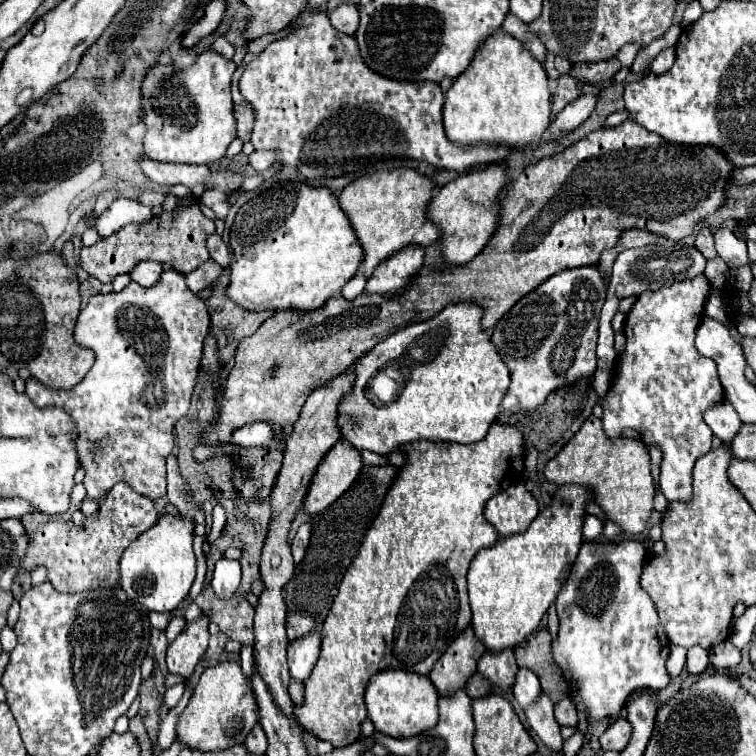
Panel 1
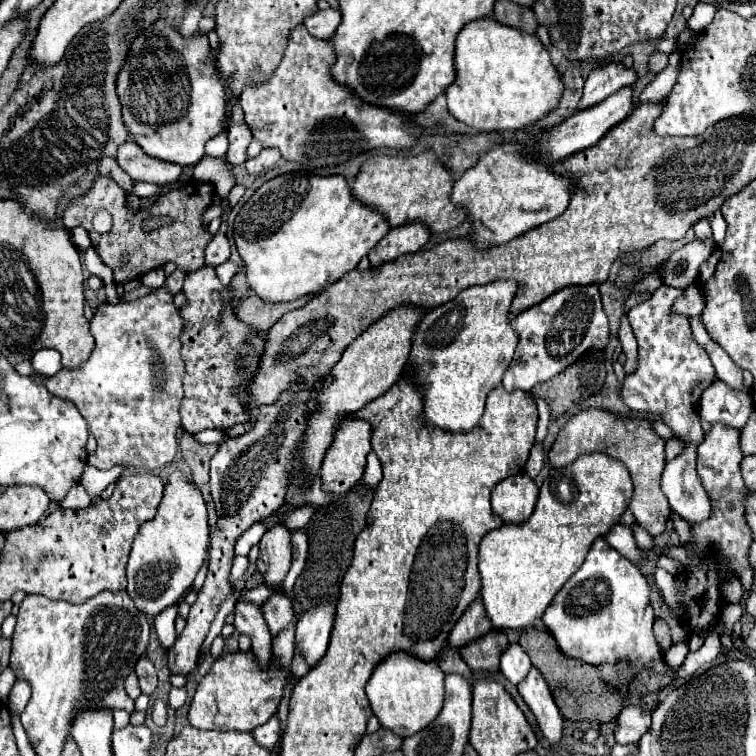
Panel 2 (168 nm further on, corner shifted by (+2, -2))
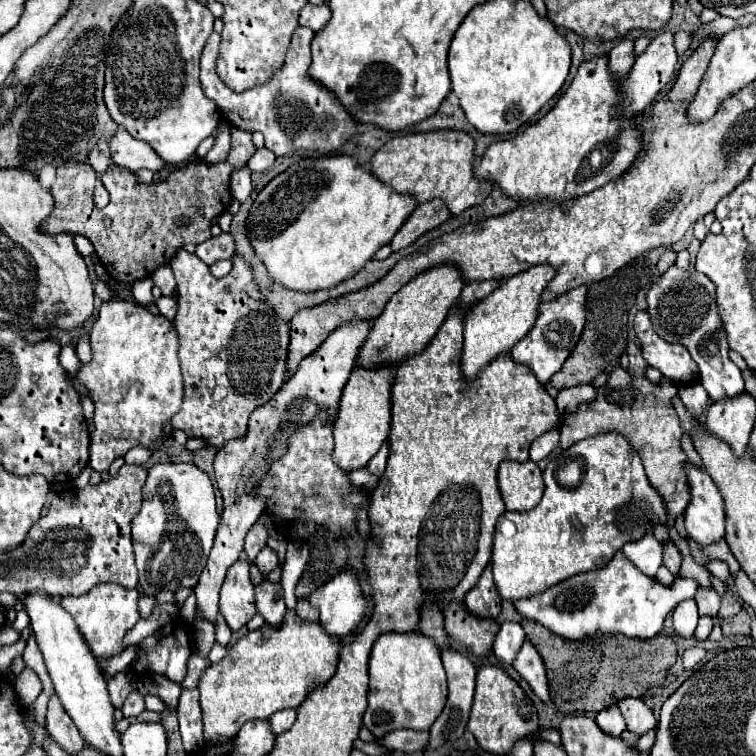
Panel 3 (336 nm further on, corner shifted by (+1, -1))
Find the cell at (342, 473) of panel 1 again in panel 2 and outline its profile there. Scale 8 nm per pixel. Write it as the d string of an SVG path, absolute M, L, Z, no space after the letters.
M347 418L345 424L341 424L335 432L333 444L327 450L323 464L321 464L321 488L323 492L329 494L345 494L349 492L361 478L365 472L365 458L371 450L371 426L365 424L359 418Z

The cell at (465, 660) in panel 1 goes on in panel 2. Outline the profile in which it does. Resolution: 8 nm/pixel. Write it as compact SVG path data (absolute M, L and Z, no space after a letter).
M477 598L477 600L471 604L471 608L469 608L469 610L459 618L459 622L455 624L453 632L449 634L447 646L449 646L449 648L455 648L455 650L461 650L461 648L465 648L465 644L471 644L473 640L485 636L489 630L491 630L491 622L489 622L489 618L485 616L481 598Z

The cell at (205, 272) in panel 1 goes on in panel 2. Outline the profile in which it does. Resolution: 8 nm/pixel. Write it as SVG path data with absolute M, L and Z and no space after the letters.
M203 266L195 272L189 272L185 276L185 284L183 284L183 294L187 296L189 304L185 308L181 308L181 316L185 320L185 334L183 334L183 362L185 362L185 376L183 376L183 402L181 402L181 428L187 432L201 432L205 428L231 428L235 424L247 422L251 418L251 412L247 412L241 406L241 396L237 388L247 386L259 366L259 358L265 346L265 338L263 332L249 332L249 326L245 326L241 320L237 322L233 318L233 314L229 314L229 310L225 310L221 292L225 288L219 284L215 268L213 266Z

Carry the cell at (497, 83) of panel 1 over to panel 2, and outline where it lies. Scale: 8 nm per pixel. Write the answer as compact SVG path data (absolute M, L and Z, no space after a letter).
M493 18L469 22L457 36L455 44L457 78L445 90L447 110L455 120L461 120L469 130L475 132L515 132L541 120L553 110L563 92L559 72L553 68L549 52L537 40L535 34L525 34L515 28L497 24Z

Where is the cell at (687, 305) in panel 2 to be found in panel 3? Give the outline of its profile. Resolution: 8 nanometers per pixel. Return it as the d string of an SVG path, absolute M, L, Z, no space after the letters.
M672 265L646 293L648 313L654 323L654 331L670 341L682 343L700 369L700 383L706 387L712 401L724 397L736 397L744 391L744 379L740 369L728 357L726 331L722 331L722 319L716 307L714 283L696 269L678 269Z

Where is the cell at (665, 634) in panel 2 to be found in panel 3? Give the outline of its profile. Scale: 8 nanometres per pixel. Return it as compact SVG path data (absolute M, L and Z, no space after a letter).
M522 621L526 637L534 643L548 671L550 697L566 715L600 713L626 697L642 697L650 687L662 685L666 673L678 659L678 647L666 631L652 639L630 639L626 635L588 635L586 639L562 639L536 621Z

